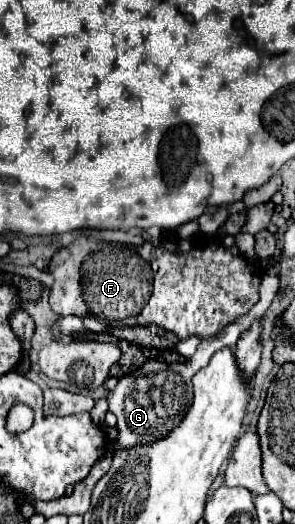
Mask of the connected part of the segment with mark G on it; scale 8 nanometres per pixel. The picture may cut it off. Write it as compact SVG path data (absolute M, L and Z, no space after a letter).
M263 276L261 278L261 286L259 286L259 302L253 306L253 310L249 310L249 314L245 314L243 318L239 318L237 322L233 322L233 326L225 326L225 330L221 330L221 334L215 334L213 338L205 338L201 340L197 352L191 358L185 358L183 362L151 362L145 364L143 368L139 368L135 374L121 378L115 392L109 396L109 412L113 412L117 416L117 438L111 442L111 450L129 450L135 446L145 446L153 440L161 440L165 436L169 436L169 432L173 428L177 428L177 424L185 418L185 412L189 410L191 402L193 402L193 388L191 388L191 378L193 374L207 366L209 358L215 354L215 350L219 348L233 348L239 334L243 330L247 330L251 326L253 320L259 320L269 304L273 302L273 298L279 292L279 278L275 276Z

